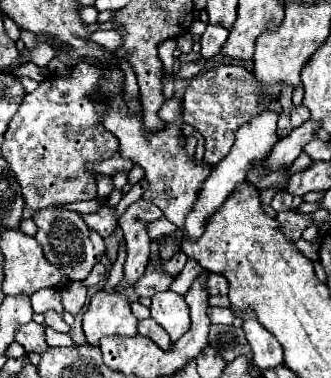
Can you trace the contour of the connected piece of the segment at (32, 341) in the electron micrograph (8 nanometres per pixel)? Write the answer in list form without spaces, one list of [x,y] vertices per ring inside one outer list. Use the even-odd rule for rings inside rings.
[[[25,323],[21,327],[17,327],[17,343],[21,343],[25,347],[25,351],[35,351],[35,353],[43,353],[47,349],[45,343],[45,329],[39,323]]]

